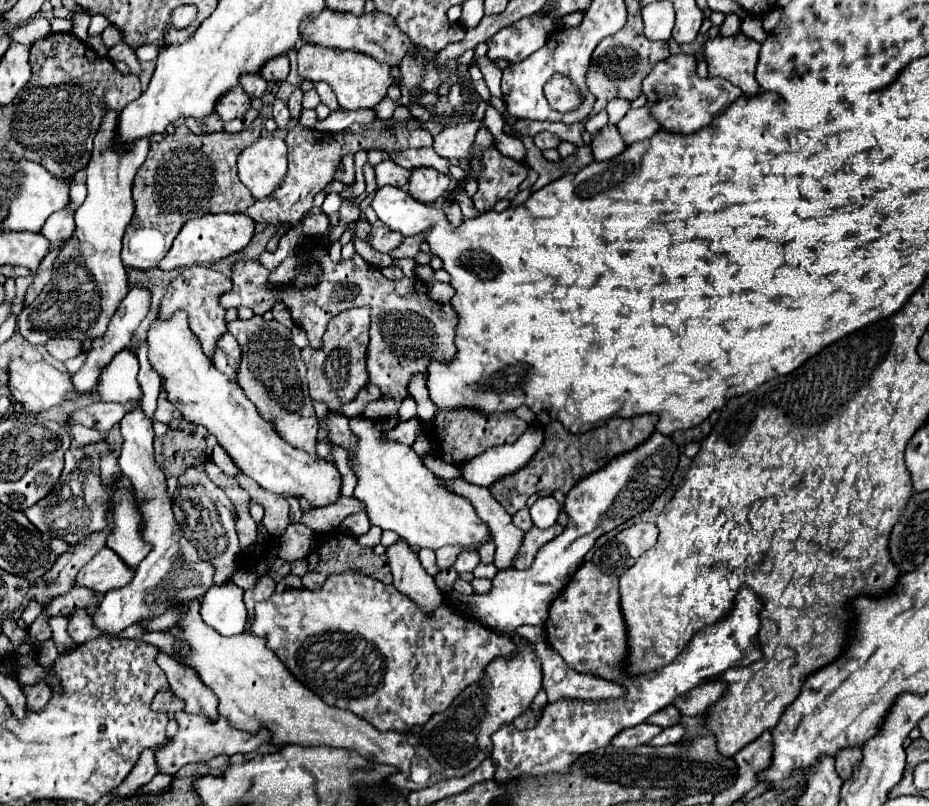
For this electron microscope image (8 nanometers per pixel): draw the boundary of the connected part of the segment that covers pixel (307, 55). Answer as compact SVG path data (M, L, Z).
M301 45L297 53L297 61L299 61L299 75L303 79L309 79L313 83L325 81L333 87L341 109L373 109L387 95L387 89L395 81L391 67L357 51L339 51L331 47L319 47L319 45Z

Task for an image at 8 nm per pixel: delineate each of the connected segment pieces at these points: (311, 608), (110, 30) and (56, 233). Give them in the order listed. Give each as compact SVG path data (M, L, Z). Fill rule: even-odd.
M357 569L331 575L319 591L299 587L273 593L267 601L255 605L251 633L257 637L265 635L269 649L325 703L353 711L379 731L401 733L413 725L425 725L431 715L445 711L467 685L483 677L489 661L499 655L509 657L515 653L515 643L509 635L499 635L455 613L449 603L443 603L433 615L425 617L425 613L393 585L385 585ZM341 633L349 639L341 639Z
M109 25L109 27L103 31L101 37L103 37L105 45L109 45L109 47L113 47L113 45L117 45L117 43L121 43L121 41L125 39L123 31L121 31L119 27L115 27L115 25Z
M67 205L63 211L57 211L55 215L51 215L45 223L45 227L41 229L41 233L51 241L61 245L63 241L67 241L73 235L75 223L73 223L73 211Z

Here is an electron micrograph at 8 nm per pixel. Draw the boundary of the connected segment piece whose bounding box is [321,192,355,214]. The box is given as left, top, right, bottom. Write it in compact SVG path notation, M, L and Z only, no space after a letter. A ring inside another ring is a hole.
M337 193L327 194L325 200L321 206L323 213L333 214L339 211L342 203L347 199L354 199L355 197L343 198Z

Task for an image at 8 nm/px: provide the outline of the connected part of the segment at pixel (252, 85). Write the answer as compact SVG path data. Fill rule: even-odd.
M243 75L243 83L241 83L243 91L249 95L249 97L261 97L267 89L267 81L259 75Z

